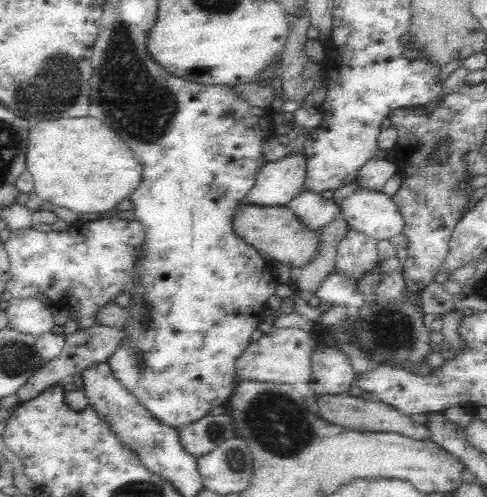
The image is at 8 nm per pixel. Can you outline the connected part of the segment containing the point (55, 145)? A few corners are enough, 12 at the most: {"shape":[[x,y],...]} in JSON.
{"shape":[[94,116],[30,123],[25,170],[40,198],[114,212],[141,179]]}

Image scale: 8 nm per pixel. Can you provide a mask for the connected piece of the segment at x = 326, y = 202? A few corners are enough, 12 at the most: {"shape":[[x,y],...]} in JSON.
{"shape":[[300,190],[285,204],[308,232],[318,232],[339,206]]}

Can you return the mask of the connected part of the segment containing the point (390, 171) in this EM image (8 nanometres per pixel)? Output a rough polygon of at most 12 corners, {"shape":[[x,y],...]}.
{"shape":[[371,158],[360,167],[358,187],[384,193],[400,170],[388,158]]}

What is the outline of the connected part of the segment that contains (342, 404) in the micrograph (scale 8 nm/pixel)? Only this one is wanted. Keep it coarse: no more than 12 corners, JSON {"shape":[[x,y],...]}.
{"shape":[[318,395],[320,415],[355,431],[431,438],[426,425],[382,401]]}

